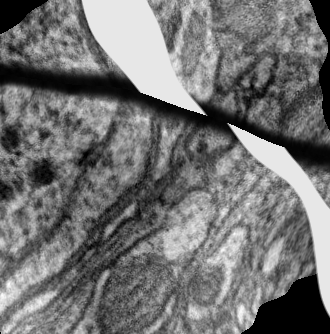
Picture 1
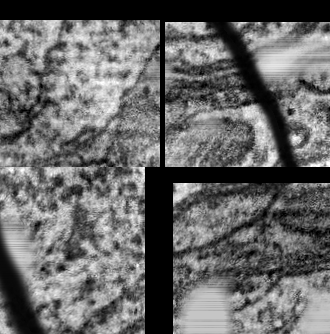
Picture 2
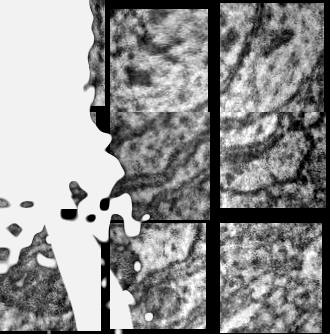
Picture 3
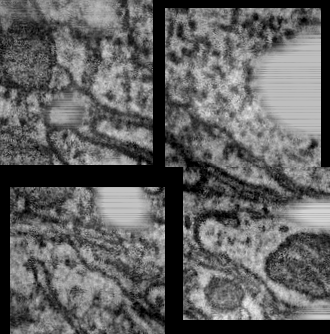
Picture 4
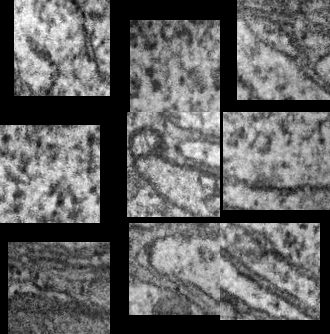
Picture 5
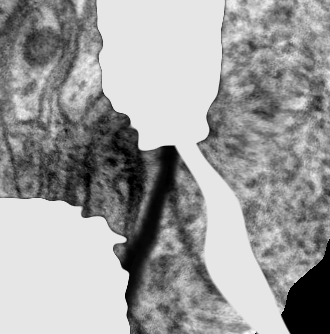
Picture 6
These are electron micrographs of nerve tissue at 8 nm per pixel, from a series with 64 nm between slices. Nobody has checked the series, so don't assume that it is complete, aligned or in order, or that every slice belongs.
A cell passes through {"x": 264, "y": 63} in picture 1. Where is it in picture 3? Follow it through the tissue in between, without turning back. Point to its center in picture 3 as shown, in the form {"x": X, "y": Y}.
{"x": 304, "y": 116}

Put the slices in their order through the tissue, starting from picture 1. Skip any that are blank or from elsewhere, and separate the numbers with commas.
1, 3, 6, 4, 5, 2

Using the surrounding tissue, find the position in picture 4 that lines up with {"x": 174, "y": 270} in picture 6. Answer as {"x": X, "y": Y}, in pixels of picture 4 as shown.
{"x": 106, "y": 17}

